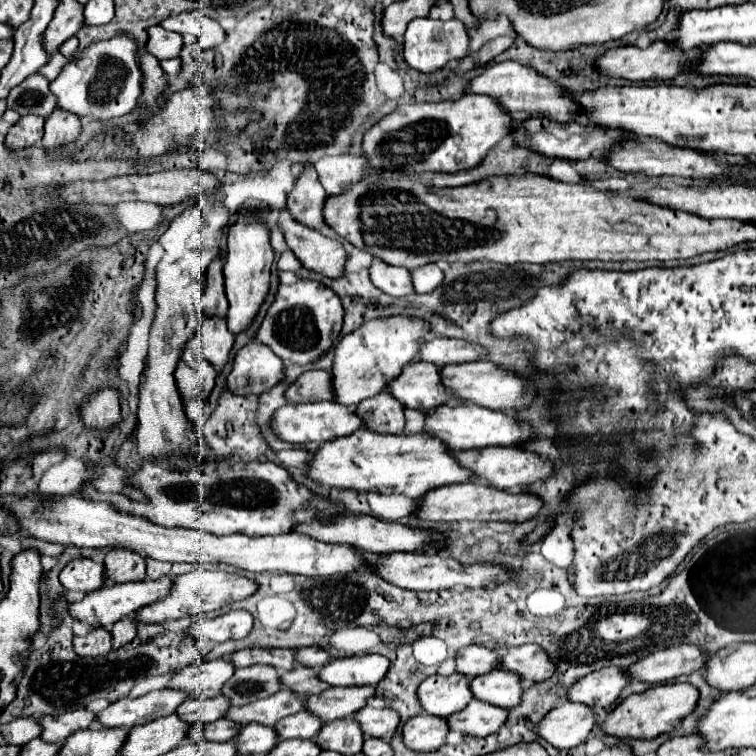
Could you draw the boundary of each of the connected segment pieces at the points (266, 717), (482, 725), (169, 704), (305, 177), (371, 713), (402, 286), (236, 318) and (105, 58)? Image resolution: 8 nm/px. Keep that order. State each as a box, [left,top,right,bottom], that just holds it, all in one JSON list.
[[225,689,307,727],[447,699,505,737],[97,689,189,729],[287,163,325,229],[353,707,399,741],[369,259,413,297],[225,213,273,335],[51,33,143,121]]

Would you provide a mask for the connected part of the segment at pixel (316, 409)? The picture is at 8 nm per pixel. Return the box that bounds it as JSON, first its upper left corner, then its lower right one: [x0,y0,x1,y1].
[269,401,363,445]

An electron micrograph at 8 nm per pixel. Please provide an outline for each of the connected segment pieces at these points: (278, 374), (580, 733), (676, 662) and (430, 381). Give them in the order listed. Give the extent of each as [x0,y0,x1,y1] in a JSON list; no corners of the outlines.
[[227,343,283,395],[535,703,597,749],[623,645,705,685],[387,361,455,413]]

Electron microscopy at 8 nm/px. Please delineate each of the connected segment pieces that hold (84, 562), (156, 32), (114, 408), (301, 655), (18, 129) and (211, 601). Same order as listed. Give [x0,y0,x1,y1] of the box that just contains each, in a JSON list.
[[59,559,105,593],[147,25,183,59],[83,389,121,429],[295,647,329,669],[7,115,45,149],[133,569,257,623]]

